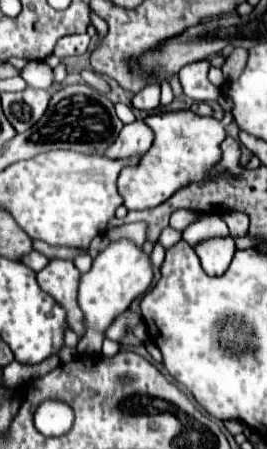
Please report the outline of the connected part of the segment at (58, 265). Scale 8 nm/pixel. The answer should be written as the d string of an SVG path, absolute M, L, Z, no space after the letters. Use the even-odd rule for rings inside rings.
M50 259L50 263L36 273L38 285L42 291L52 295L68 313L68 325L78 335L84 335L82 311L78 307L78 281L80 271L72 261Z

